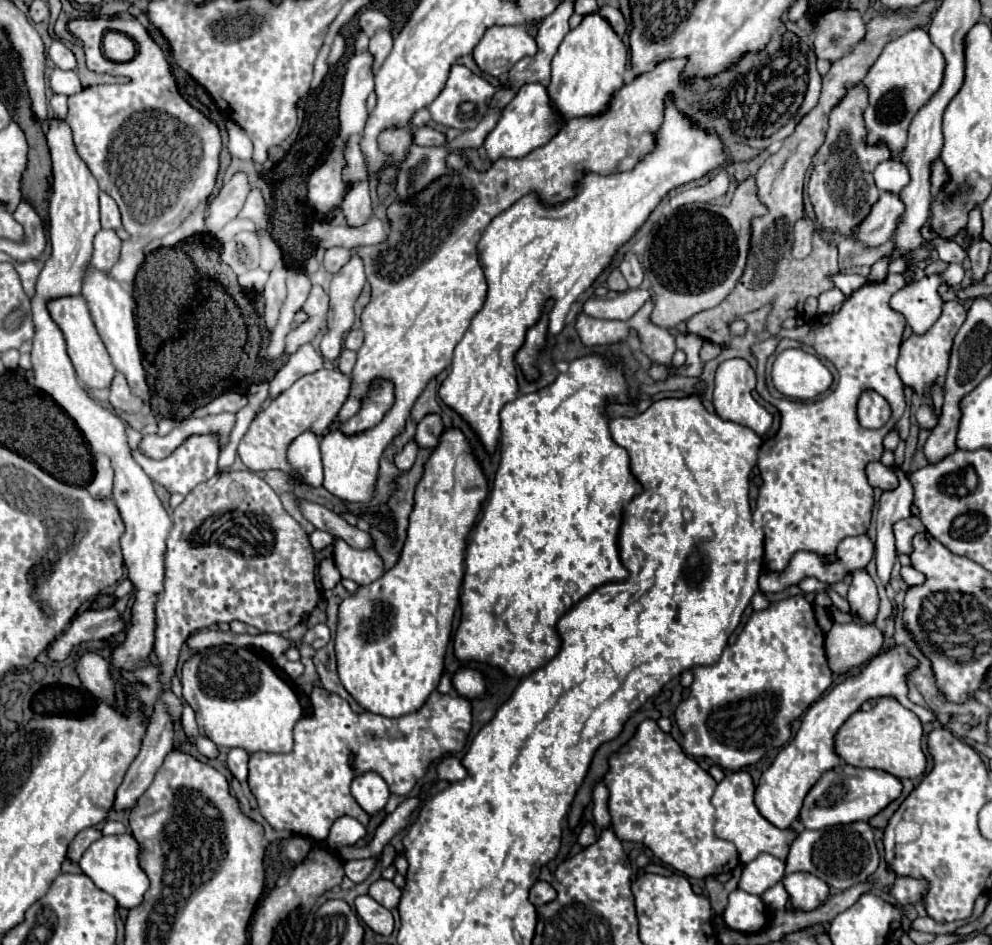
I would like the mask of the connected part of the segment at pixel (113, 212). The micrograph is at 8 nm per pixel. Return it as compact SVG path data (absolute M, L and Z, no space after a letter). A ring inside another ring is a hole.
M100 193L100 217L102 217L100 219L102 229L118 229L118 227L122 227L118 205L108 193Z

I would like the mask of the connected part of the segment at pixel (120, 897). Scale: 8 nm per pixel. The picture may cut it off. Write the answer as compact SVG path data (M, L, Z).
M130 833L100 837L84 851L78 865L82 867L84 875L88 875L94 881L98 889L110 893L118 901L118 905L124 909L138 907L142 903L144 893L150 887L150 881L138 863L138 843Z

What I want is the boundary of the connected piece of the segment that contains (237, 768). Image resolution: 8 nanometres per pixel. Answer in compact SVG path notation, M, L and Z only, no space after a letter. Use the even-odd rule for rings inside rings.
M232 749L228 753L228 769L240 783L244 783L248 777L248 757L250 755L244 749Z

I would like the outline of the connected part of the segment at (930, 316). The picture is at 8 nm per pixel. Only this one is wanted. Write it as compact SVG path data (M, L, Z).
M952 263L946 267L944 273L934 277L922 277L920 281L910 283L902 291L898 291L890 299L890 307L894 307L894 311L900 311L906 317L908 325L916 335L924 335L942 313L942 297L938 293L938 287L942 283L960 285L962 277L962 265Z

